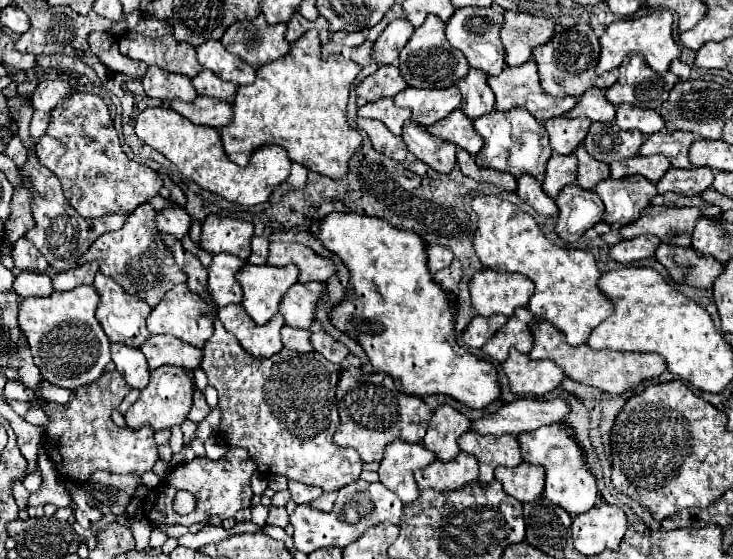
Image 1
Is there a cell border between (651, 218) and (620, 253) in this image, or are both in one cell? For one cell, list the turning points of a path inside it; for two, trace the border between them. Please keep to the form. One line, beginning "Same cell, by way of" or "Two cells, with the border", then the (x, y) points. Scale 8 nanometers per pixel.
Two cells, with the border (622, 239), (632, 240), (633, 238), (638, 238), (642, 235), (655, 235), (657, 238), (659, 238), (659, 240), (661, 240), (662, 243)

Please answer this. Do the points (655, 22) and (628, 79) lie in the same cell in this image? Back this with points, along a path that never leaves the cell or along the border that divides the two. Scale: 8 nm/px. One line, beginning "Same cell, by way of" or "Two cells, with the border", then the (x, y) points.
Two cells, with the border (618, 71), (619, 66), (632, 54), (642, 55), (647, 66), (650, 66), (656, 73), (669, 71)

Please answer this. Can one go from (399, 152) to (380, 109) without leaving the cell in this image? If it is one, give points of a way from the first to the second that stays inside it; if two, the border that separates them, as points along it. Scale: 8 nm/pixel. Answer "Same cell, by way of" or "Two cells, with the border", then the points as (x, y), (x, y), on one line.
Two cells, with the border (358, 117), (379, 120), (393, 134), (401, 135)

